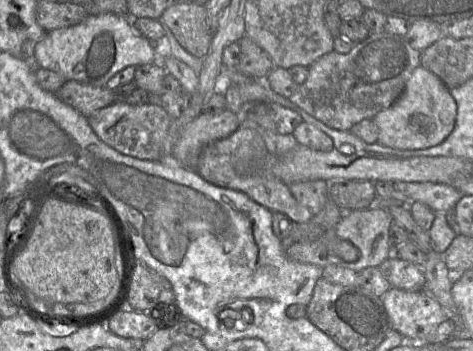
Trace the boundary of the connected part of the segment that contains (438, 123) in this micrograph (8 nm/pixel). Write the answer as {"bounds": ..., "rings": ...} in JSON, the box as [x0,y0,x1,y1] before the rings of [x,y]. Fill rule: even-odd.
{"bounds":[372,65,457,149],"rings":[[[419,65],[409,77],[399,99],[372,120],[379,130],[377,142],[394,149],[425,149],[442,143],[453,131],[457,104],[450,90],[434,73]]]}

